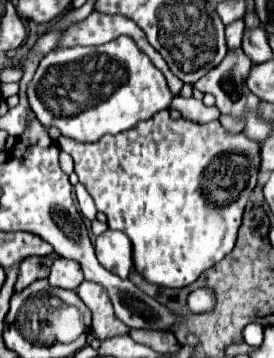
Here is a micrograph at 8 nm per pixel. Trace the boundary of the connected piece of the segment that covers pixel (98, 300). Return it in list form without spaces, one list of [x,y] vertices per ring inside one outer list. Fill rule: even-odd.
[[[84,280],[78,286],[78,296],[82,298],[82,302],[92,312],[92,332],[96,334],[98,340],[108,340],[108,338],[114,338],[114,336],[130,334],[130,328],[124,326],[116,318],[116,314],[112,310],[112,302],[106,296],[106,292],[104,292],[102,286]]]

